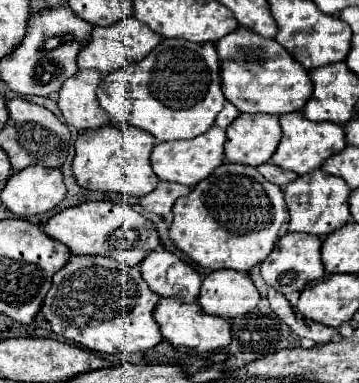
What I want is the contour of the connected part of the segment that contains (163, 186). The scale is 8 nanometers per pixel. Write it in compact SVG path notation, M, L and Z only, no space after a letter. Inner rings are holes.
M159 181L153 193L145 195L139 203L147 213L157 213L157 215L169 215L173 203L187 195L191 187L185 187L181 183L169 183L169 181Z

